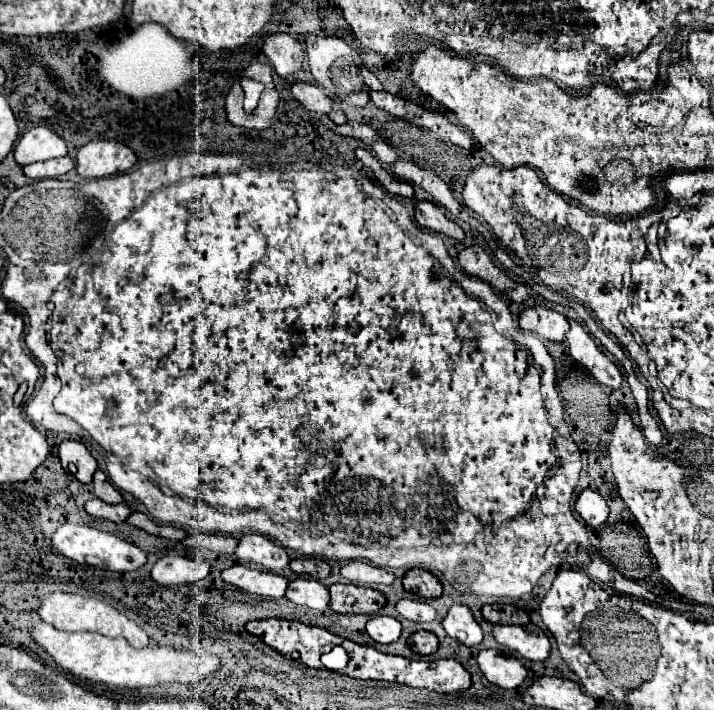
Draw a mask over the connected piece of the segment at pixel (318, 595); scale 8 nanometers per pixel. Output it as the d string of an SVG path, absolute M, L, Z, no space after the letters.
M313 578L293 580L285 596L299 606L307 606L307 608L315 608L315 610L327 608L329 600L331 600L329 588L323 586L319 580L313 580Z

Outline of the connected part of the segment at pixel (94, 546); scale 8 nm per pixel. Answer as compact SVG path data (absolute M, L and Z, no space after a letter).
M63 524L53 536L53 546L57 548L57 552L61 552L63 556L79 564L113 570L113 572L131 572L131 570L141 568L147 562L147 554L139 546L117 538L115 534L91 528L87 524Z

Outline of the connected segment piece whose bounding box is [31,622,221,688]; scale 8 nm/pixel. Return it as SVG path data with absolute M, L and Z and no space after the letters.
M47 622L37 624L31 634L33 640L43 646L53 656L53 660L67 672L117 688L149 688L169 682L191 684L207 678L221 668L221 660L211 652L195 654L191 650L177 650L173 646L159 646L155 642L145 648L133 648L123 638L109 638L95 632L63 632Z

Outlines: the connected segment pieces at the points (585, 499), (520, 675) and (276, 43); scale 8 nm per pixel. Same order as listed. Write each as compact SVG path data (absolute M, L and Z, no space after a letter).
M589 488L579 494L577 504L575 504L575 510L585 520L585 524L591 526L591 528L597 528L597 526L605 524L607 518L609 518L607 500L599 492L589 490Z
M497 648L481 650L477 662L485 678L499 688L517 688L527 678L527 668L523 666L523 662L517 656L503 654Z
M285 32L269 34L263 42L263 54L269 58L275 72L283 78L293 72L299 72L305 60L303 44L299 42L299 38Z

